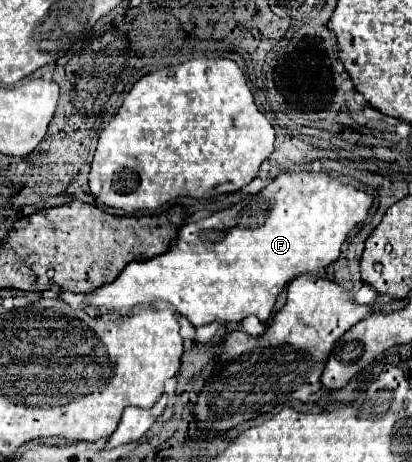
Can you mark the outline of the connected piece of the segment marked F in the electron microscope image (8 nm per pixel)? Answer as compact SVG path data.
M283 172L261 192L247 196L243 202L215 212L199 222L185 224L179 230L171 250L165 254L145 262L127 264L127 268L111 284L97 290L91 306L101 308L103 312L117 310L119 314L129 314L131 308L151 304L159 298L173 304L175 310L189 318L193 326L211 324L215 320L241 322L249 314L255 314L261 322L267 322L279 292L287 282L301 274L311 274L325 268L339 258L347 234L367 218L371 204L373 194L357 190L327 172Z

